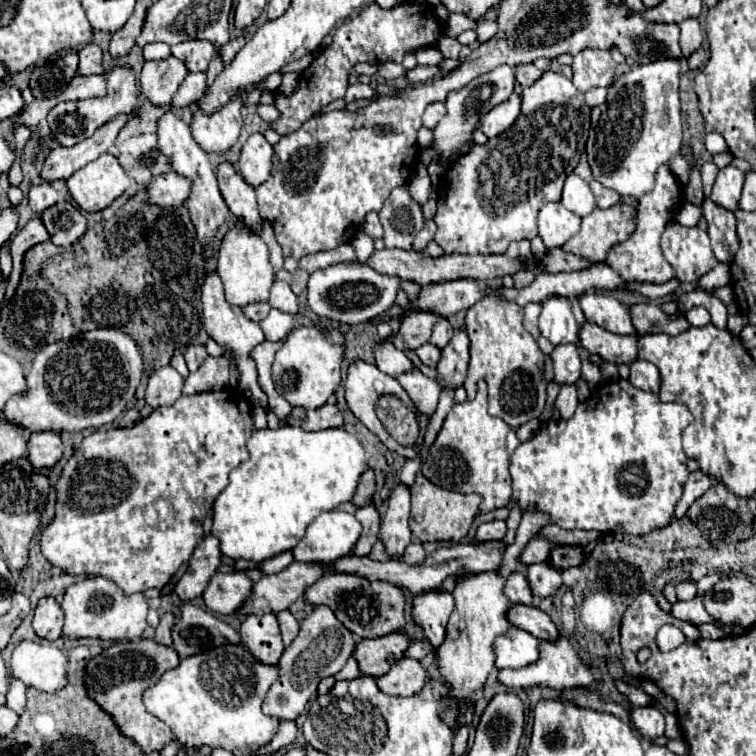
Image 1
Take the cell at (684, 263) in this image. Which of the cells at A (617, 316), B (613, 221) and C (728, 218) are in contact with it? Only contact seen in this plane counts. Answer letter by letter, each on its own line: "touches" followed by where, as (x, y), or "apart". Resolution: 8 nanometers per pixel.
A: apart
B: apart
C: touches (711, 246)

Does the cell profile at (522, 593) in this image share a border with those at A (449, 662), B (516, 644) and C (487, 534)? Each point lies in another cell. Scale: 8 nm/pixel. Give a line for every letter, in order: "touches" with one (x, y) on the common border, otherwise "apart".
A: touches (506, 594)
B: apart
C: apart

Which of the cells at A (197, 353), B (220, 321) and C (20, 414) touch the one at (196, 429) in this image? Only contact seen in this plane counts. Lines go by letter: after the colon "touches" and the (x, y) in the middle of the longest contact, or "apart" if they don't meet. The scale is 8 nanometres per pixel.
A: apart
B: touches (243, 397)
C: touches (101, 427)

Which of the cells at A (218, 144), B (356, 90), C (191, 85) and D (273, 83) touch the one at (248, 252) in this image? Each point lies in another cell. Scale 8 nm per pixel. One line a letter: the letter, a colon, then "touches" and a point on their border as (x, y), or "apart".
A: apart
B: apart
C: apart
D: apart

